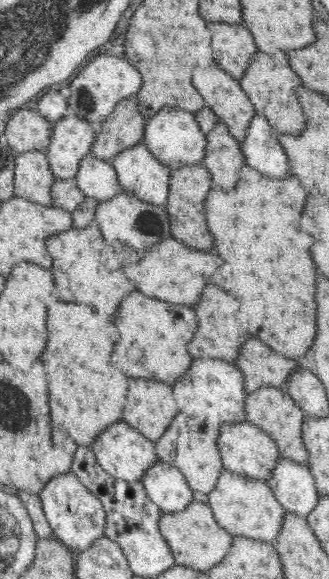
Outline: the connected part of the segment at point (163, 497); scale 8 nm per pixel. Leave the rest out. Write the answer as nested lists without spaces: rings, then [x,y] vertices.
[[[161,460],[147,468],[141,483],[147,496],[162,512],[179,512],[193,502],[193,489],[179,469]]]

